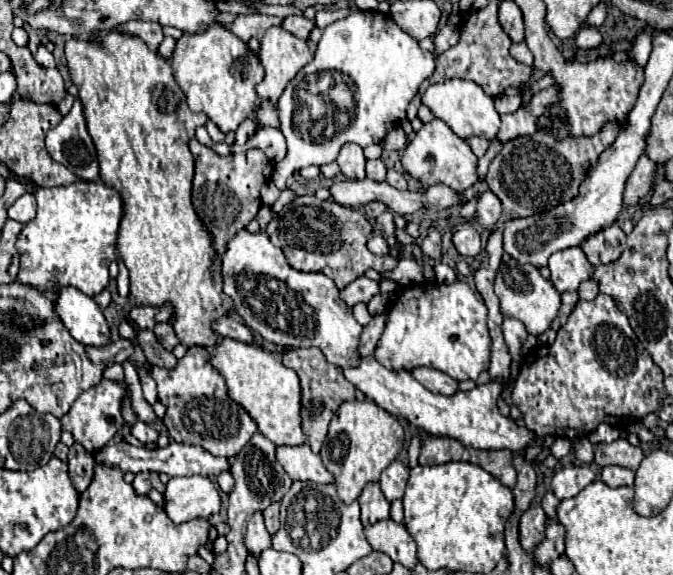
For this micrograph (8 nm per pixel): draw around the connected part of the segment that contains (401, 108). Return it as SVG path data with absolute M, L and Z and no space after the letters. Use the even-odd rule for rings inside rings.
M356 10L352 16L336 20L324 28L314 60L304 66L291 82L299 82L307 74L318 73L321 70L338 70L352 78L356 85L356 116L352 124L336 132L332 140L304 140L304 136L293 124L296 109L293 88L295 85L288 84L277 102L280 130L288 146L286 158L274 164L272 180L280 190L286 188L286 178L292 176L296 170L302 170L312 164L324 166L328 162L334 162L338 150L348 142L354 142L362 148L370 144L380 144L384 136L406 116L408 104L416 96L420 84L432 76L434 56L432 52L422 50L418 42L412 36L408 36L402 28L398 28L398 24L388 14Z

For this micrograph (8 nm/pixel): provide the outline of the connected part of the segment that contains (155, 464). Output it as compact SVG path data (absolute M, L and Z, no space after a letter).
M126 442L120 444L110 444L108 448L102 448L100 454L96 454L96 460L104 462L104 464L116 464L122 472L166 472L168 476L192 476L192 474L200 474L200 476L218 476L220 472L230 470L230 462L228 458L220 458L220 456L212 456L210 452L206 452L200 446L186 446L186 444L178 444L178 442L170 442L166 448L156 448L156 450L146 450L146 448L138 448Z

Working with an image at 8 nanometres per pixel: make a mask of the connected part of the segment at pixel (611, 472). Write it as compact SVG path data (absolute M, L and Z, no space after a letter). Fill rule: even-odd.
M604 466L602 482L606 482L610 488L634 486L634 472L628 468L622 468L622 466Z

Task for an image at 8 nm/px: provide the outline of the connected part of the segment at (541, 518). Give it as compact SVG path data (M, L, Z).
M530 506L520 518L520 544L528 554L532 554L534 546L544 538L544 528L546 514L542 506Z

